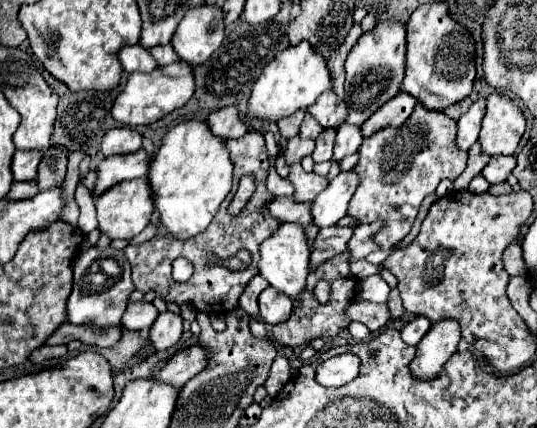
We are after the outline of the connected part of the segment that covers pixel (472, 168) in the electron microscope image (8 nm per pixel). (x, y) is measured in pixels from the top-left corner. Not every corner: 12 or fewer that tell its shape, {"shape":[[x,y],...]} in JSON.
{"shape":[[475,142],[469,150],[465,172],[453,182],[455,190],[467,190],[481,174],[489,156]]}

